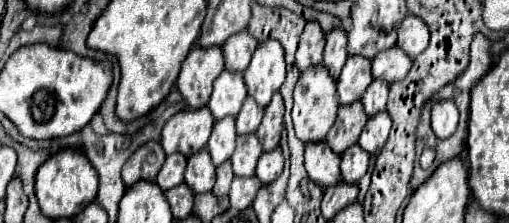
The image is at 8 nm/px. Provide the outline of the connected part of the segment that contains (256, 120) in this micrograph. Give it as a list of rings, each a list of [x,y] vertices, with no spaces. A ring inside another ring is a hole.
[[[248,96],[236,116],[236,130],[238,134],[252,134],[258,130],[260,122],[262,122],[262,116],[264,116],[264,110]]]

